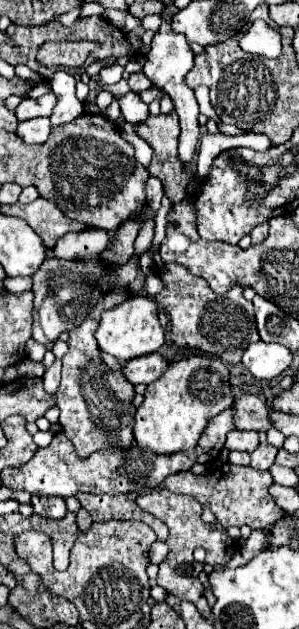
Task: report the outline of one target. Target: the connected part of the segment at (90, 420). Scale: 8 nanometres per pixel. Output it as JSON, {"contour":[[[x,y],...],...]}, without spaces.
{"contour":[[[125,290],[101,296],[101,300],[91,310],[91,316],[87,316],[83,324],[69,332],[69,350],[63,356],[63,378],[57,390],[57,406],[61,410],[59,422],[63,434],[71,438],[79,458],[87,458],[95,450],[127,450],[133,442],[133,384],[129,384],[121,372],[109,372],[95,342],[95,328],[101,314],[115,308],[123,300],[127,300]]]}

